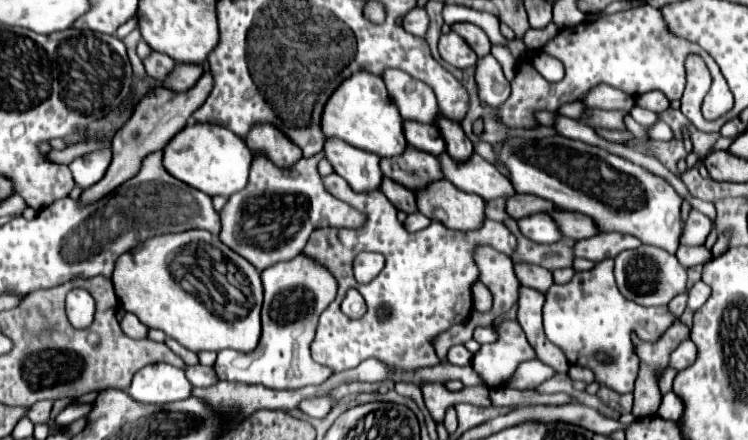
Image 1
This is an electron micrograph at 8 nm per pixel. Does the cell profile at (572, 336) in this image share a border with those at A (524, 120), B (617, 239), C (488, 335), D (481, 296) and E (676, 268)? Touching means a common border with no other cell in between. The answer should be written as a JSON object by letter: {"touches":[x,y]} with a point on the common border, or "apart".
{"A":"apart","B":{"touches":[605,259]},"C":"apart","D":"apart","E":{"touches":[625,296]}}

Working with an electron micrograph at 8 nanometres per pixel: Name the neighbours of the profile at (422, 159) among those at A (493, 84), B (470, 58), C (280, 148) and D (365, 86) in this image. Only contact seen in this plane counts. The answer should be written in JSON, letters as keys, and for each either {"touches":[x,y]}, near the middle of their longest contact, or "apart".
{"A":"apart","B":"apart","C":"apart","D":{"touches":[394,155]}}

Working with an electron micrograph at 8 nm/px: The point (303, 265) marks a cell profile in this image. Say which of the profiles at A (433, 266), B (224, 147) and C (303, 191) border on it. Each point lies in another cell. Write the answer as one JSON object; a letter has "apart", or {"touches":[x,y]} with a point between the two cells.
{"A":{"touches":[323,310]},"B":"apart","C":{"touches":[281,261]}}

